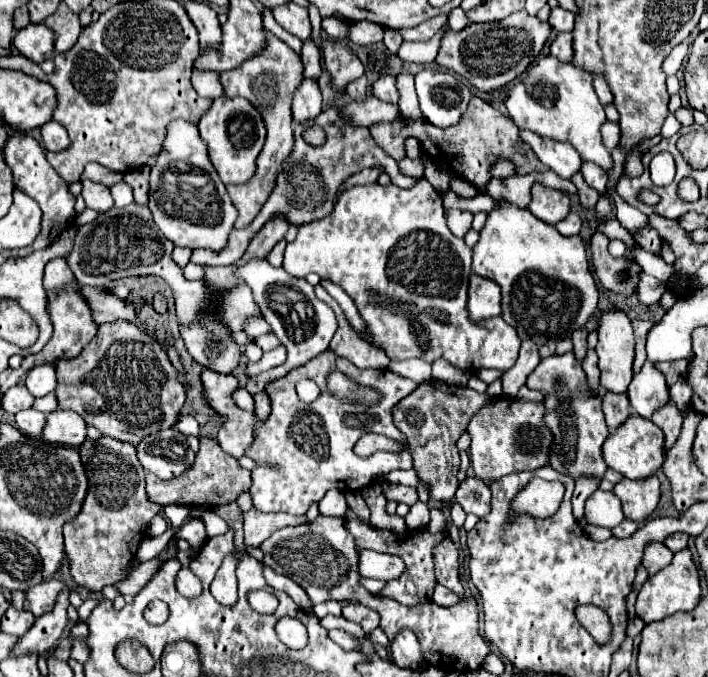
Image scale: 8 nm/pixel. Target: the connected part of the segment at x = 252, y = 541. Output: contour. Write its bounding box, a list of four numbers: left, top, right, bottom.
[244,508,306,548]

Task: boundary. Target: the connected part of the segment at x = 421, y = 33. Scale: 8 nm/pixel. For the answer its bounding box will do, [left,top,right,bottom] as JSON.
[396,14,448,42]

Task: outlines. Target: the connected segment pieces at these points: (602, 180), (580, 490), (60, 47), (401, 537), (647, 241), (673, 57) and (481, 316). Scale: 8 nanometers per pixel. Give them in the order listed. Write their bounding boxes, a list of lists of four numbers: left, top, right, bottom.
[[582,162,608,192],[572,476,598,520],[44,2,82,52],[348,520,446,604],[634,226,662,252],[662,42,688,76],[468,274,500,320]]

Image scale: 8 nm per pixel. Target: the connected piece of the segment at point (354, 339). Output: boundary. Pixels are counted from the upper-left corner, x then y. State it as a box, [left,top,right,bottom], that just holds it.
[314,284,390,368]

